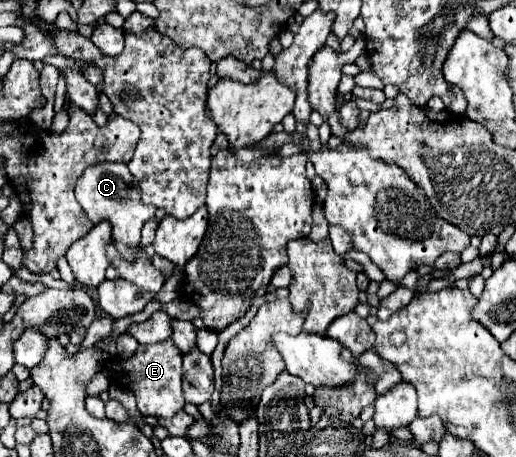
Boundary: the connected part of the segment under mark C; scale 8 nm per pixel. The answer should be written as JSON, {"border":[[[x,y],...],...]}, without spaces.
{"border":[[[98,162],[86,168],[76,182],[76,200],[82,204],[94,224],[98,224],[100,220],[108,220],[112,224],[112,238],[116,240],[120,254],[126,260],[134,260],[130,248],[138,246],[140,230],[144,222],[154,218],[156,208],[140,202],[140,188],[136,186],[136,180],[130,174],[128,166],[124,162]]]}

